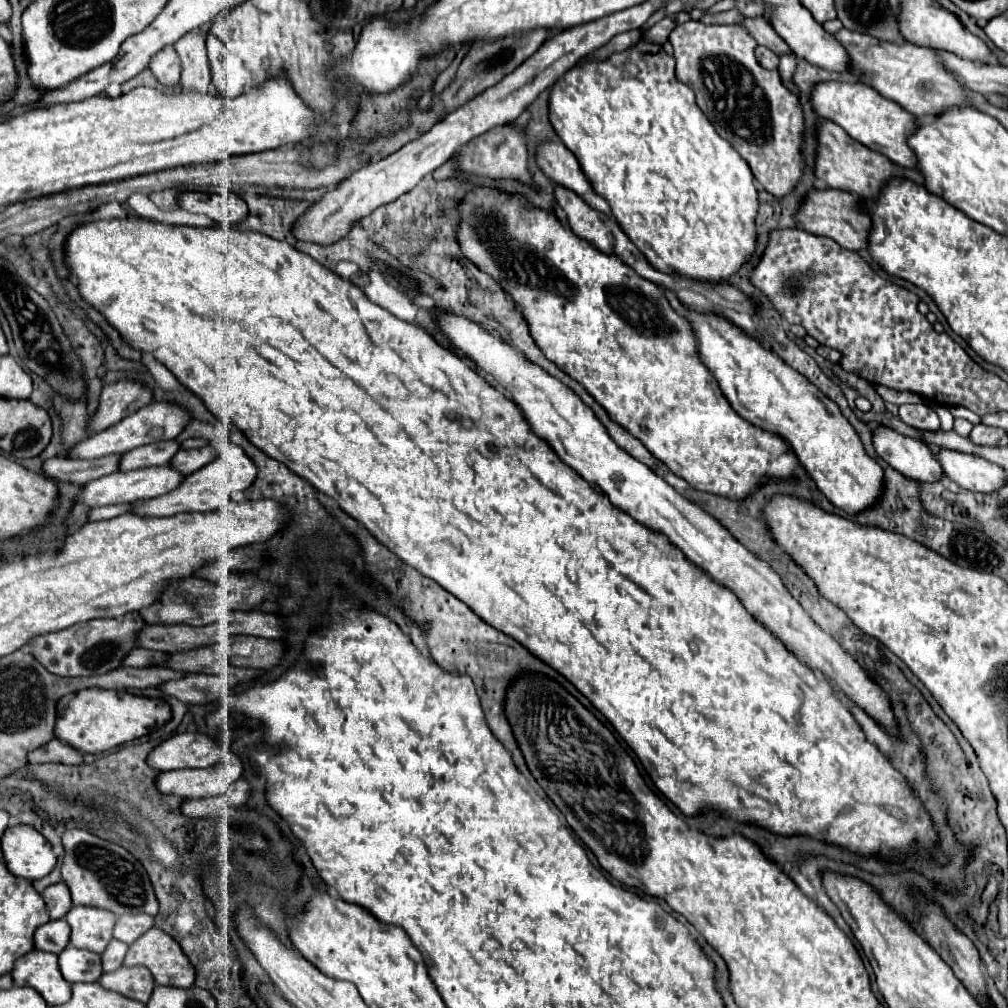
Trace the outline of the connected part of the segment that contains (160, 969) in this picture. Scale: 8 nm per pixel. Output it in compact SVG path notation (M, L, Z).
M151 927L129 947L125 965L147 967L157 985L189 989L195 983L195 969L179 943L157 927Z

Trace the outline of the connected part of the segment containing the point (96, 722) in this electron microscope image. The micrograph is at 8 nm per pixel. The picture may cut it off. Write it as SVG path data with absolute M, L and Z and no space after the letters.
M97 687L61 697L57 703L57 713L55 737L67 741L81 753L109 751L127 741L139 739L157 727L163 727L171 719L171 707L163 699L149 699L119 689Z

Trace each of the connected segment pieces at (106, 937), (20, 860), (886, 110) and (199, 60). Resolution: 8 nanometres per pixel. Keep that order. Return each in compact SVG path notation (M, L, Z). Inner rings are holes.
M71 907L65 919L71 927L71 945L77 949L103 953L113 937L115 915L107 909Z
M9 825L1 837L1 847L7 869L29 881L49 875L57 863L49 841L31 825Z
M839 81L821 83L813 89L811 101L813 101L817 115L843 127L849 133L849 137L853 137L855 141L863 143L871 151L877 151L877 153L889 157L899 167L917 169L917 157L915 157L913 149L907 145L907 137L919 127L919 119L915 115L911 115L909 111L905 111L895 101L885 99L881 93L877 93L867 83L861 83L861 81L857 81L857 83L839 83Z
M195 29L183 35L175 43L175 51L181 59L181 89L209 93L211 75L205 49L205 31Z

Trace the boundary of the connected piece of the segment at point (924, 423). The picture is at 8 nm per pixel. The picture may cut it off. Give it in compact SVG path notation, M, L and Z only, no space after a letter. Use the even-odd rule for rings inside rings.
M925 403L901 405L899 407L899 419L903 423L915 427L915 429L921 429L921 431L937 431L939 429L937 413Z

